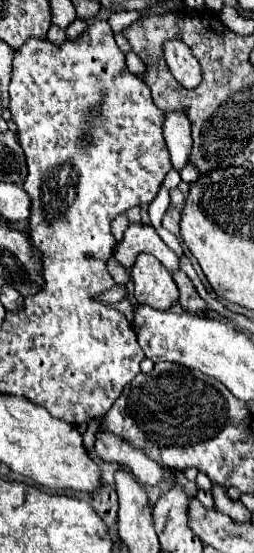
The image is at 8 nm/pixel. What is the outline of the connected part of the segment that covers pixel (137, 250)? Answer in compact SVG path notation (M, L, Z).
M131 224L125 230L123 240L115 248L115 260L131 270L135 266L135 260L139 254L153 254L155 258L161 260L161 264L173 272L179 268L179 258L177 254L157 236L155 228L149 224Z

